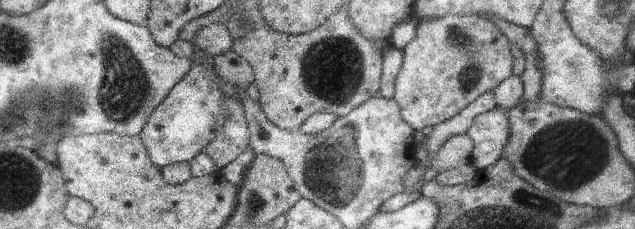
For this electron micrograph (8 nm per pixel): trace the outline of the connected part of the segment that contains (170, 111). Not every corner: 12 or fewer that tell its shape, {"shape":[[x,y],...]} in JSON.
{"shape":[[199,61],[139,135],[152,164],[189,163],[228,114]]}

